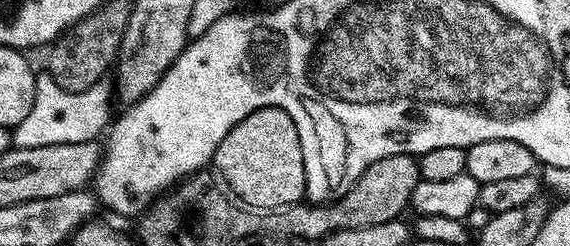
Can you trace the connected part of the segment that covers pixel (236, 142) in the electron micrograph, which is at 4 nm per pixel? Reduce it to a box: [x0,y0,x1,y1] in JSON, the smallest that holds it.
[211,106,305,212]

